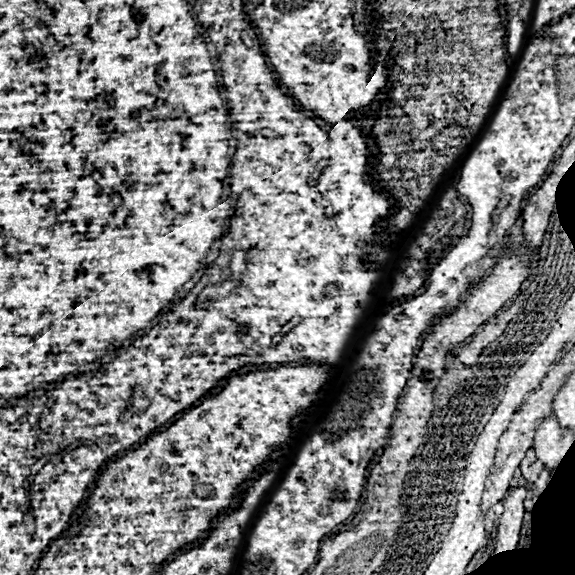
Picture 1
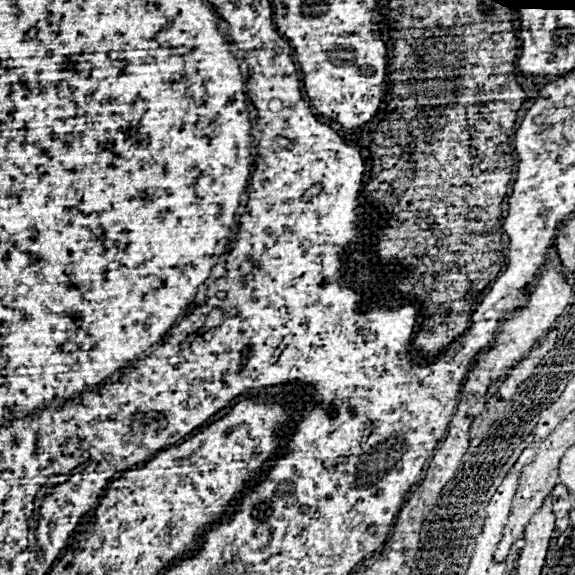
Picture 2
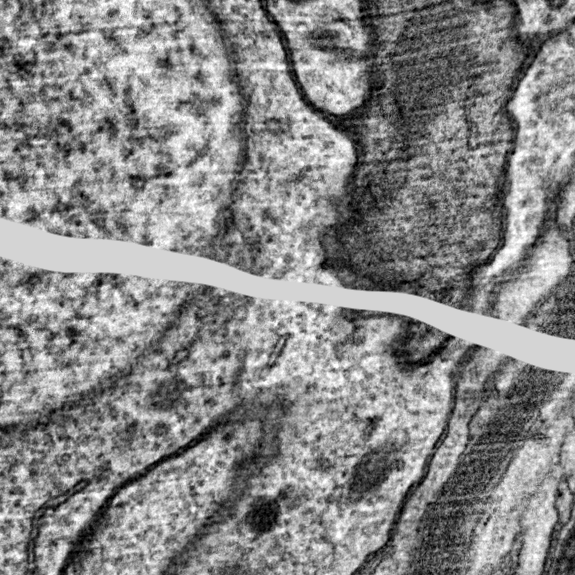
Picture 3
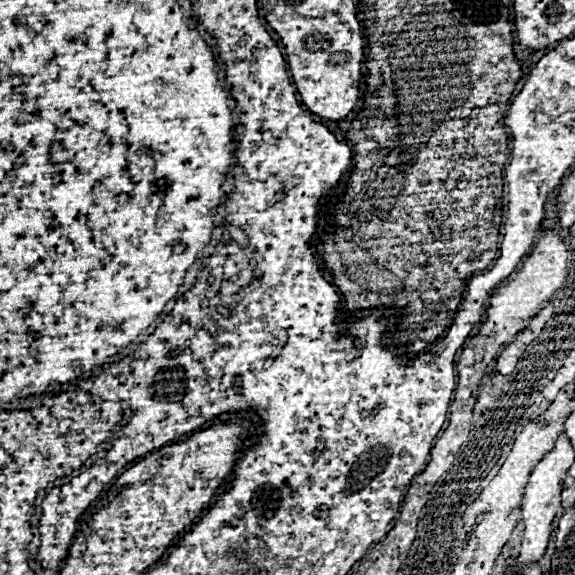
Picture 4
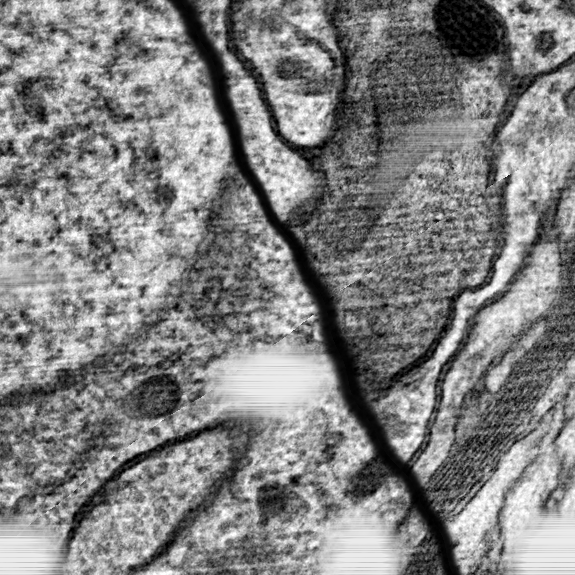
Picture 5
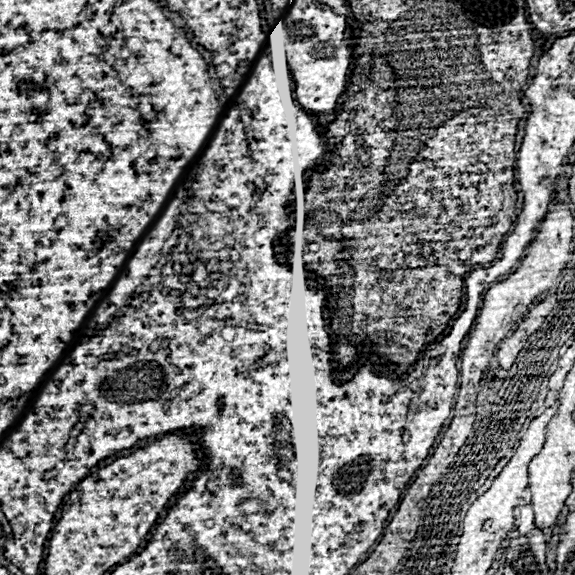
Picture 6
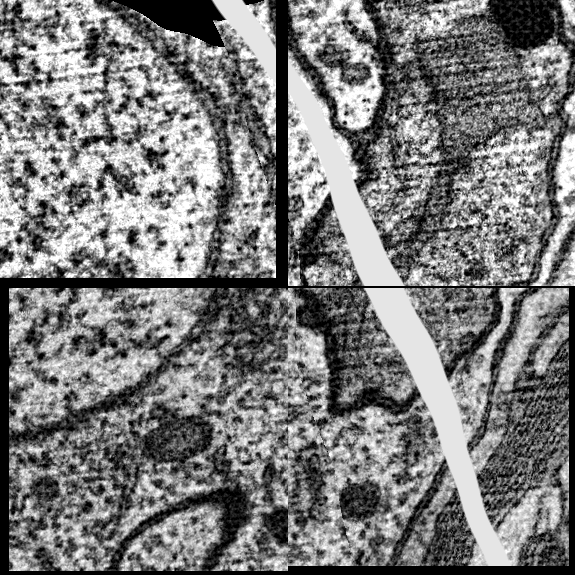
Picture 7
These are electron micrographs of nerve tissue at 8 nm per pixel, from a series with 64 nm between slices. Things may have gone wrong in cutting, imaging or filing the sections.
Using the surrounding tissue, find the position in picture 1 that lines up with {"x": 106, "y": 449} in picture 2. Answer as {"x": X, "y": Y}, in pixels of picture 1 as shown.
{"x": 94, "y": 428}

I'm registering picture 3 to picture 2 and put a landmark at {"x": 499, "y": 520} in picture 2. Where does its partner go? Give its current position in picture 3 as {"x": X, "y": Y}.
{"x": 502, "y": 516}

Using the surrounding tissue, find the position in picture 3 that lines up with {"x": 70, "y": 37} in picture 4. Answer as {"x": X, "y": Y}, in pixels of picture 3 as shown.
{"x": 75, "y": 16}

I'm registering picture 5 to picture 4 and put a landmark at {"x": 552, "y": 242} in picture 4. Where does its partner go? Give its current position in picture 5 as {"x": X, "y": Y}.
{"x": 547, "y": 262}

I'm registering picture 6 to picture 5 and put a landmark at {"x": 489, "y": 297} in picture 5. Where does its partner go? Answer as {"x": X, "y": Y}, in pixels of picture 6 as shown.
{"x": 500, "y": 275}

